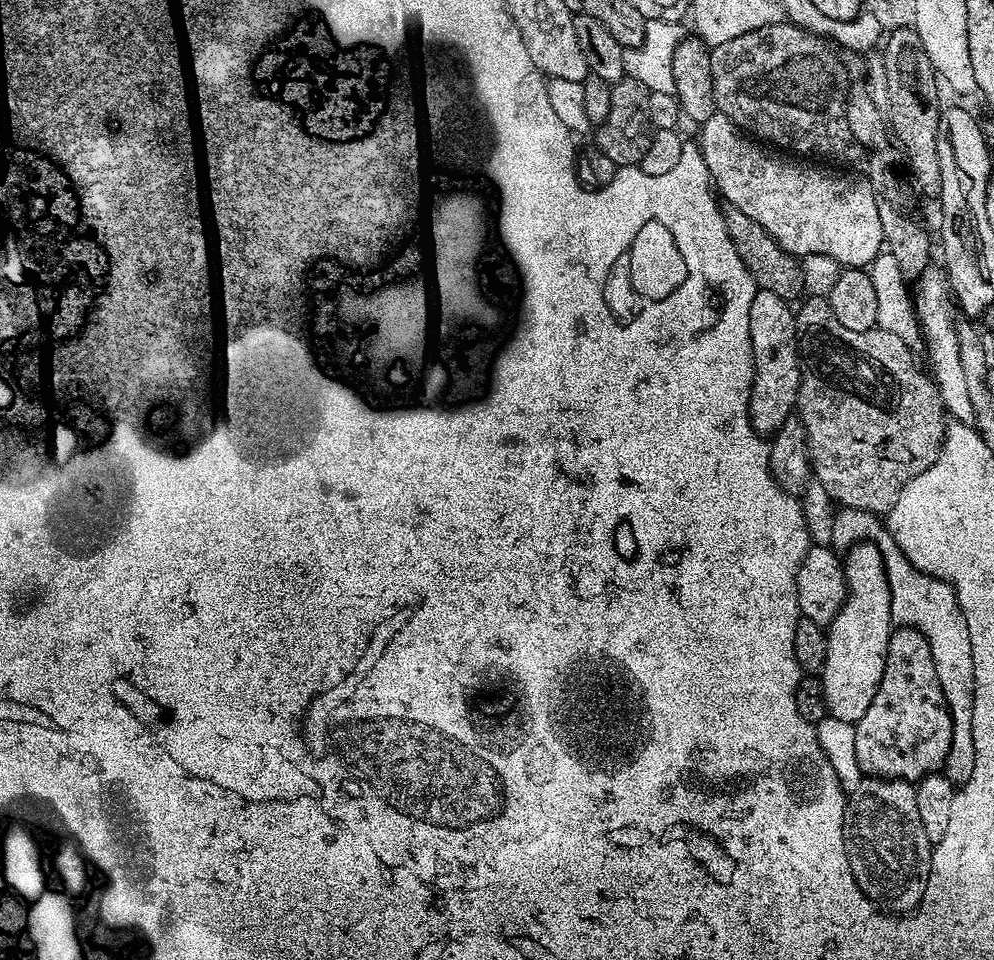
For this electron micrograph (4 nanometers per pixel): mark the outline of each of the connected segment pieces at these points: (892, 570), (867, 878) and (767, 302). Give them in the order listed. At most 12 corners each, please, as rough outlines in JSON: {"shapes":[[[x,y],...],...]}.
{"shapes":[[[884,552],[891,618],[927,639],[944,680],[971,685],[970,634],[951,584]],[[861,778],[844,841],[858,886],[889,913],[932,873],[916,789]],[[750,302],[754,375],[746,418],[773,434],[797,407],[796,314]]]}

